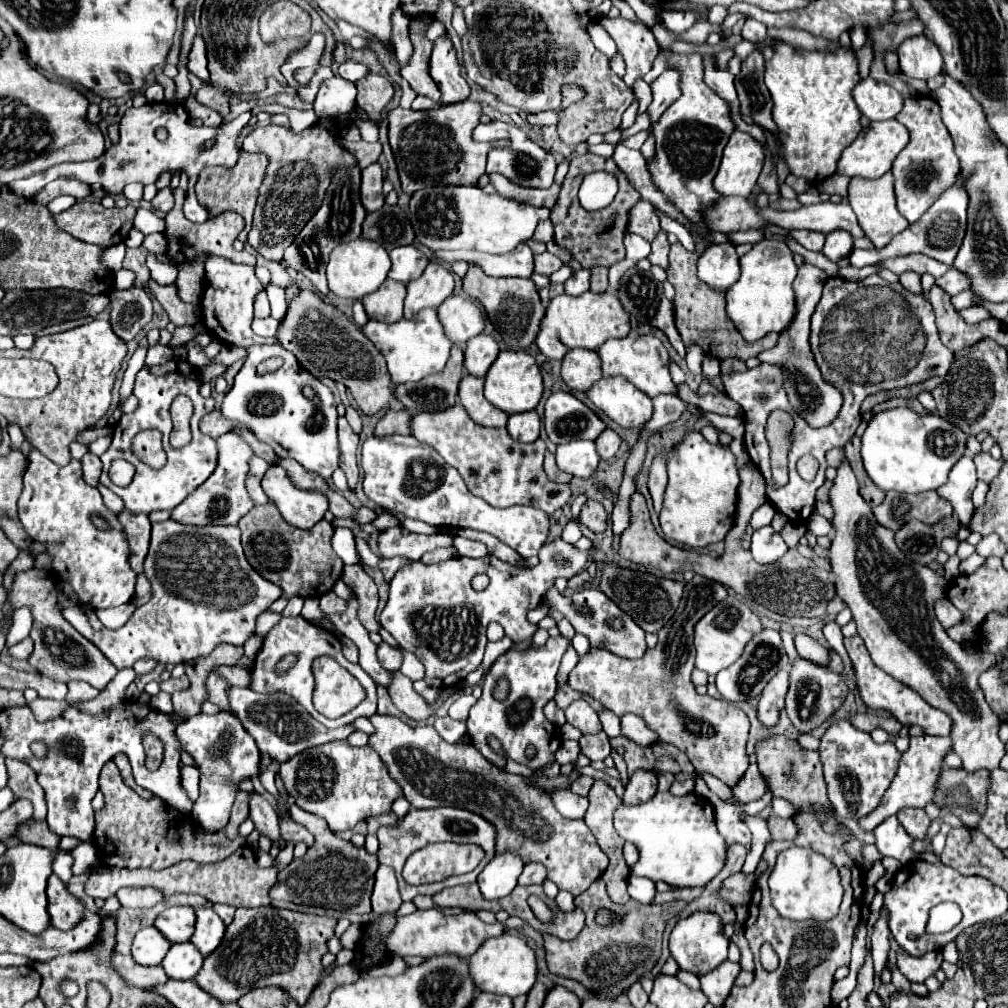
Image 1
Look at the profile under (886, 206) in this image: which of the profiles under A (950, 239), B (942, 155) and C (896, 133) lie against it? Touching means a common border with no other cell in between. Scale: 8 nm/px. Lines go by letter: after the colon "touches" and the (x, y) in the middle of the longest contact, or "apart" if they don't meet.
A: touches (892, 238)
B: touches (895, 200)
C: touches (870, 180)

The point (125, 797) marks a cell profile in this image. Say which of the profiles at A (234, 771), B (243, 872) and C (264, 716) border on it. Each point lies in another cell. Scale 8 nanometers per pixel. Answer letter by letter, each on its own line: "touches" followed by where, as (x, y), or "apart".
A: touches (219, 829)
B: touches (173, 863)
C: apart

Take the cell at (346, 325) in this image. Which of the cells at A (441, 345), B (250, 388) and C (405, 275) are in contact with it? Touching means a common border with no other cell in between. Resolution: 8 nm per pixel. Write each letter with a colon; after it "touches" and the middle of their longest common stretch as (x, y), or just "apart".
A: touches (380, 353)
B: touches (302, 365)
C: apart

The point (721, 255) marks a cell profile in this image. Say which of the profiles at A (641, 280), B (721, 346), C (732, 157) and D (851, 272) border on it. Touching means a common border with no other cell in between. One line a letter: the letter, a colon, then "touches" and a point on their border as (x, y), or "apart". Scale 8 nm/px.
A: apart
B: touches (703, 281)
C: apart
D: apart

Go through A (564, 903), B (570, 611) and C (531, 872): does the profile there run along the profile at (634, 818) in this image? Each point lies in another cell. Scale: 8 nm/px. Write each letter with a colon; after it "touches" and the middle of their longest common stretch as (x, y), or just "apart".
A: apart
B: apart
C: apart

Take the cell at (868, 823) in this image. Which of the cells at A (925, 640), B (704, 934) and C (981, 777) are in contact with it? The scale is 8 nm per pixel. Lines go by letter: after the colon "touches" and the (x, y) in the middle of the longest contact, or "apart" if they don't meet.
A: touches (951, 742)
B: apart
C: touches (937, 785)

